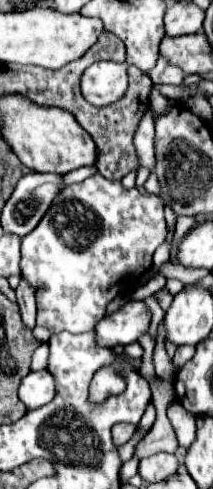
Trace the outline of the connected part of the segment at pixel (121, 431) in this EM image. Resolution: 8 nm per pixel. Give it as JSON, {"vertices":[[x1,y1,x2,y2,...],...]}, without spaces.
{"vertices":[[117,423,117,425,113,427,113,443,115,443,115,445,123,445,123,443,127,443,127,441,133,437,135,429,137,429,135,425]]}

